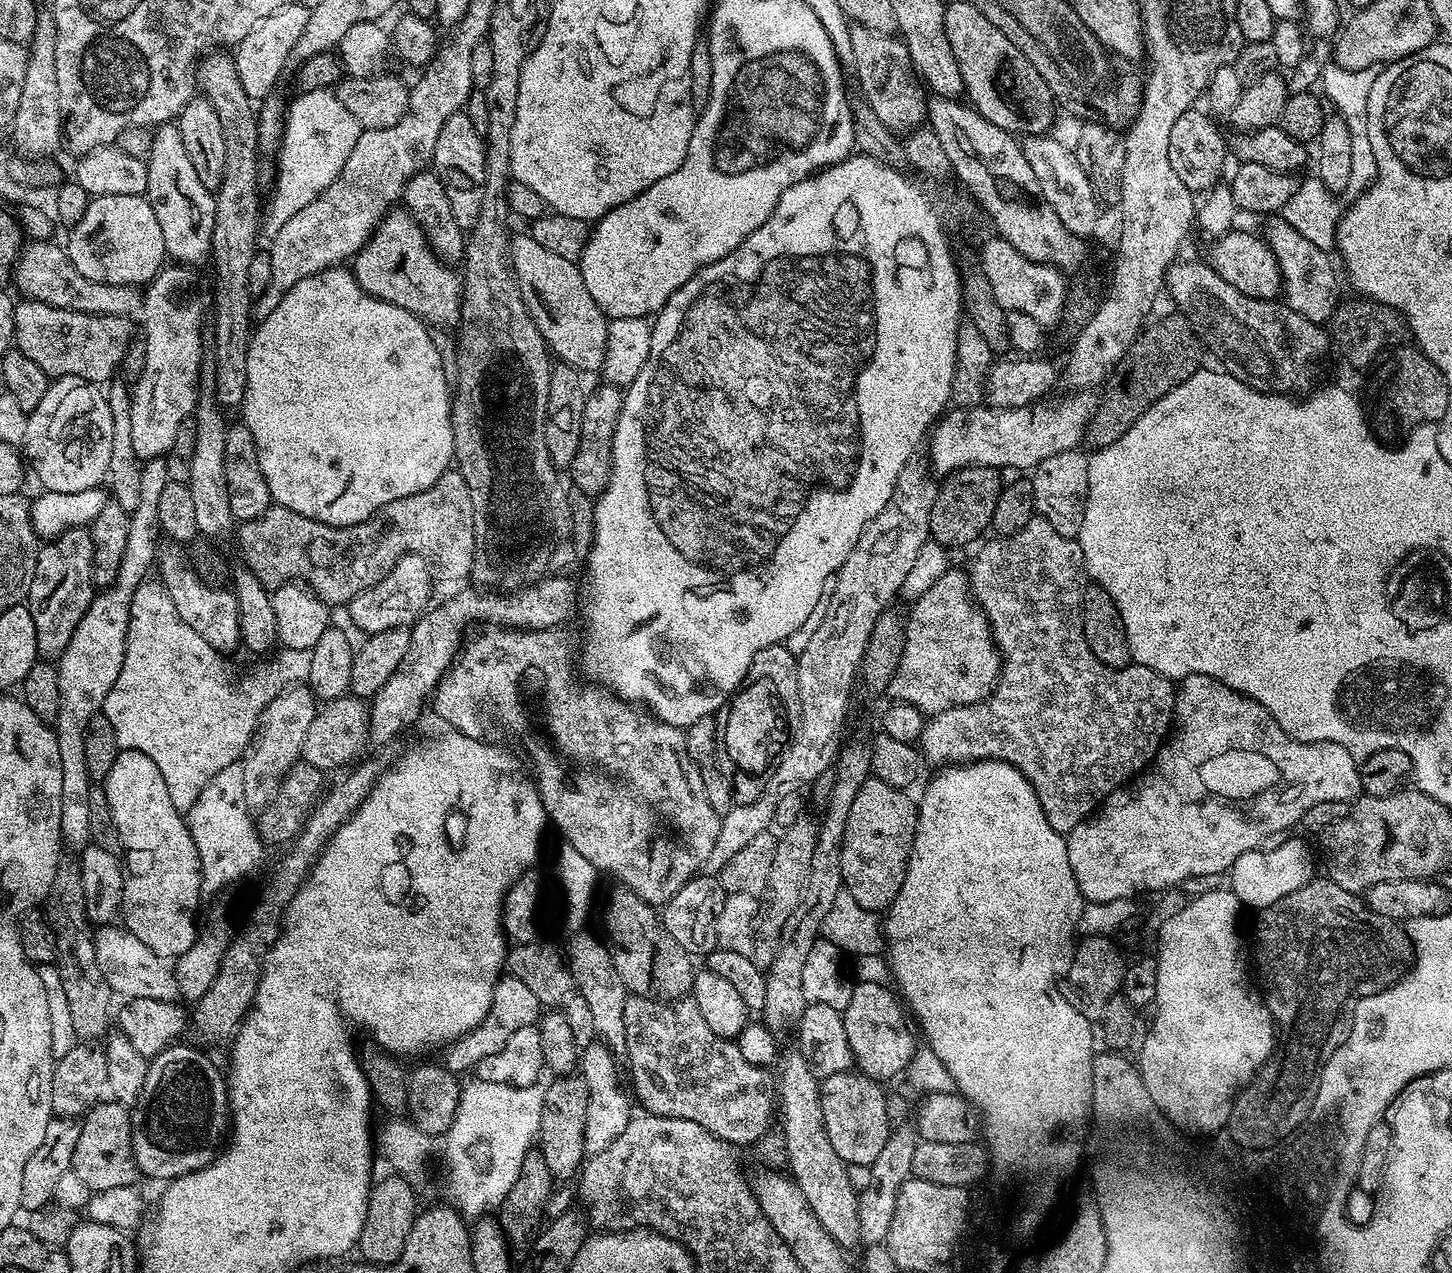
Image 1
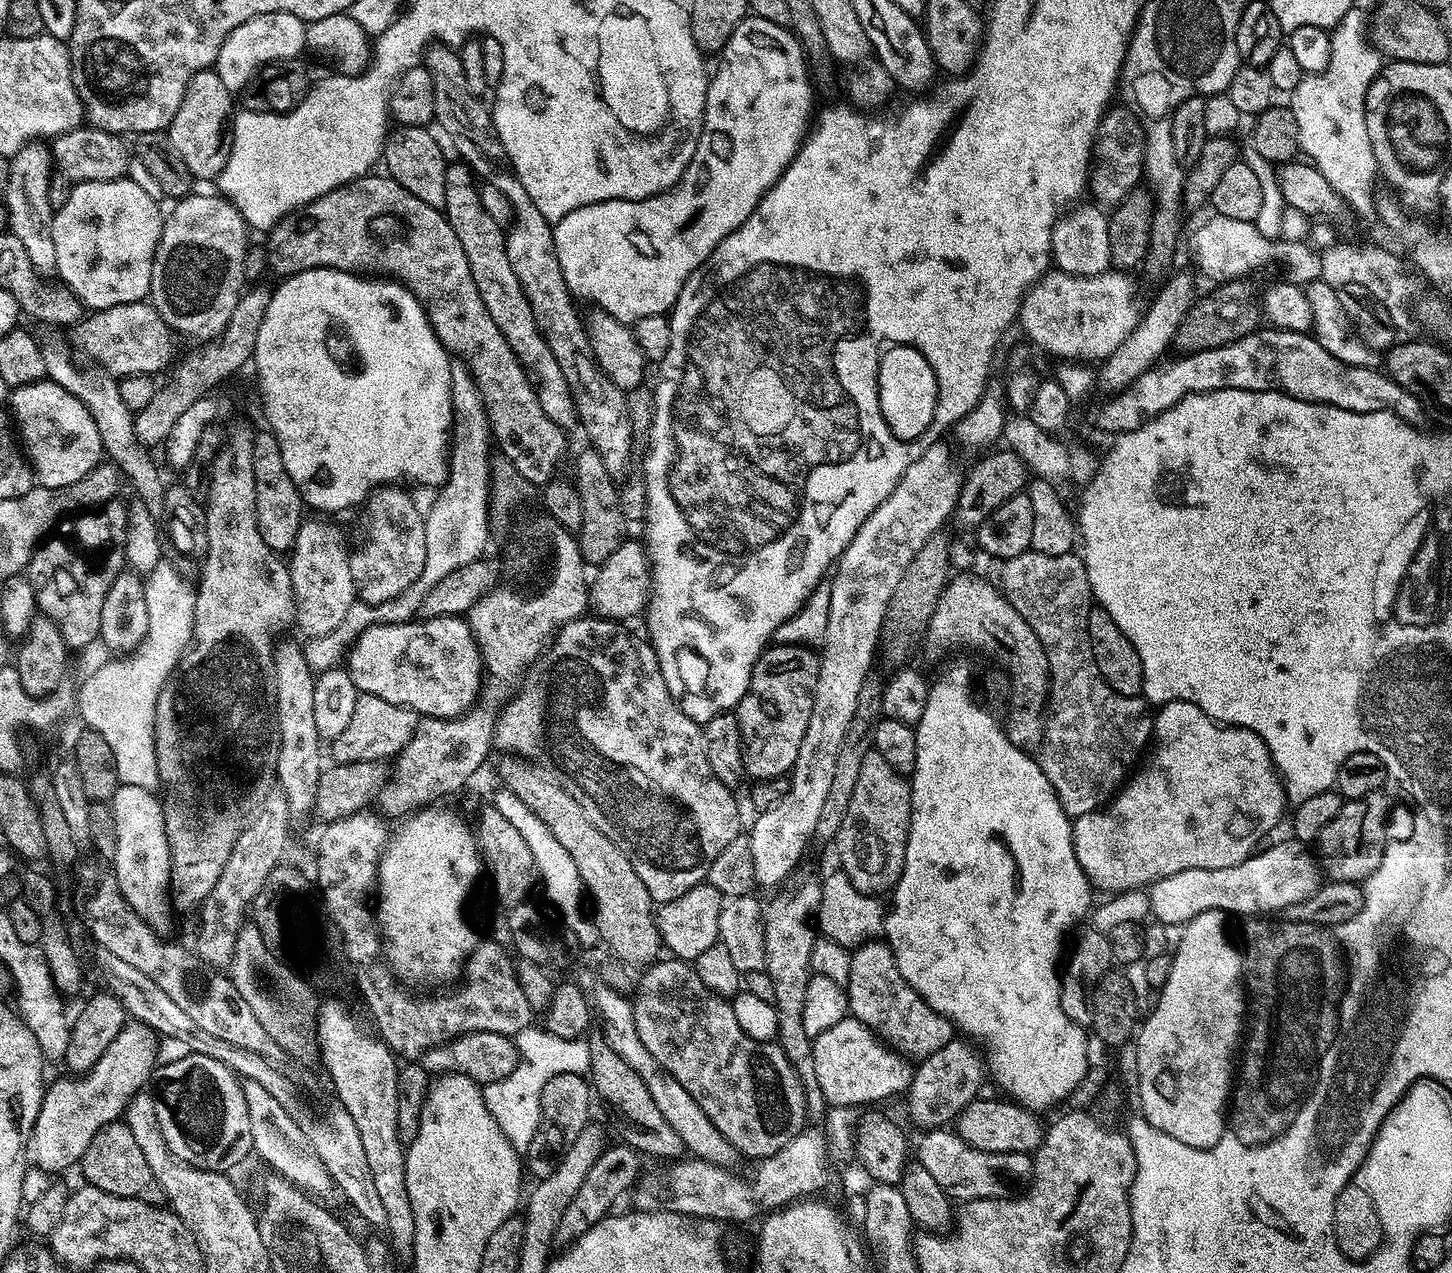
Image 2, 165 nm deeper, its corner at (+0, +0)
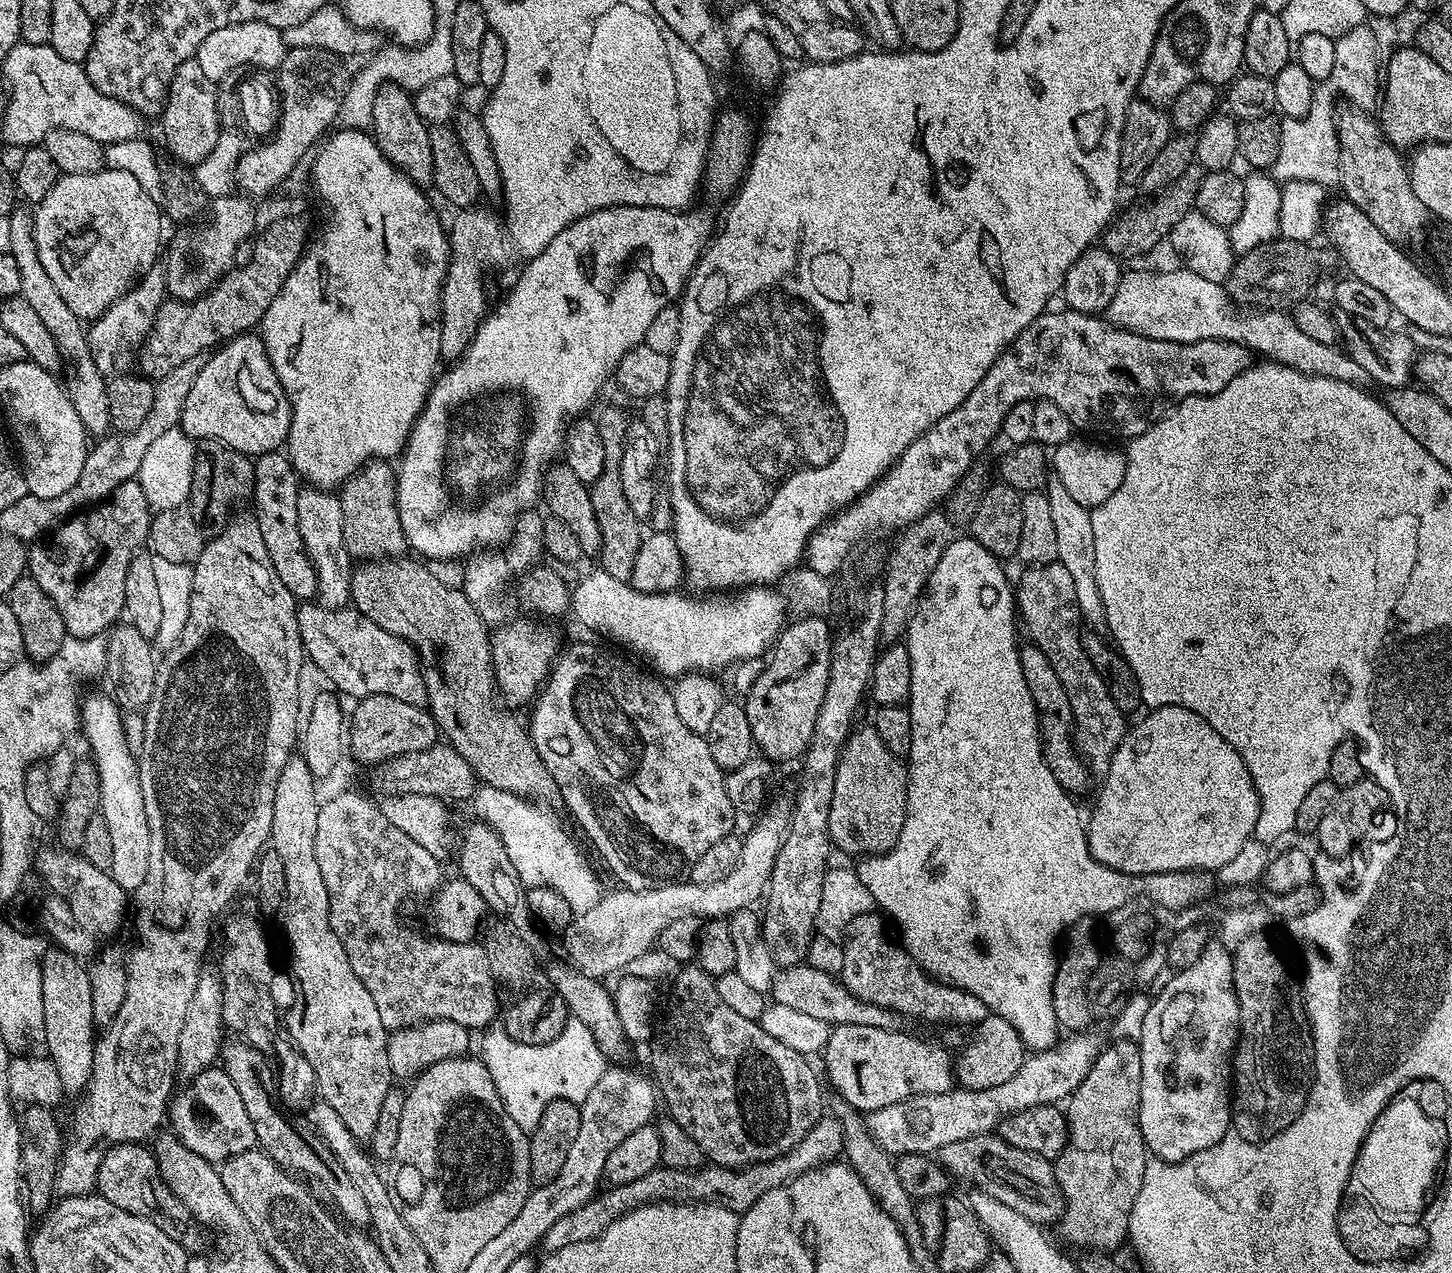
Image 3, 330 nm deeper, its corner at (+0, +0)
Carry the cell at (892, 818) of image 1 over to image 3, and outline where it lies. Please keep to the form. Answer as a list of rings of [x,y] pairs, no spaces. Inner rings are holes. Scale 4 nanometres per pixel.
[[[875,727],[859,728],[845,740],[836,762],[828,836],[839,851],[867,858],[889,852],[902,834],[908,813],[908,770],[901,757],[886,750]]]

